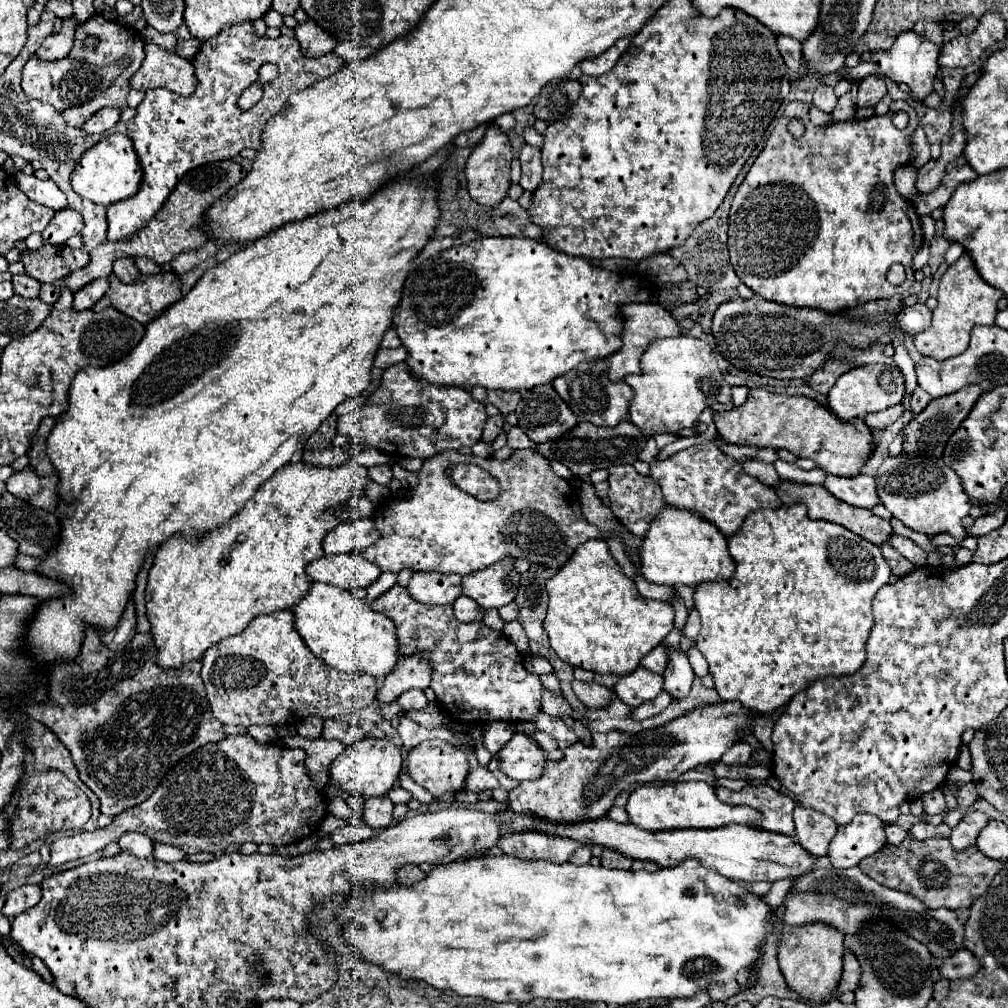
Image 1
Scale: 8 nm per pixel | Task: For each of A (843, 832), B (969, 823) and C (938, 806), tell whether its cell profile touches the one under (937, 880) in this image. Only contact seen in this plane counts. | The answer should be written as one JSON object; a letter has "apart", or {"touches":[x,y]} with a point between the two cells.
{"A":{"touches":[872,853]},"B":{"touches":[957,849]},"C":"apart"}

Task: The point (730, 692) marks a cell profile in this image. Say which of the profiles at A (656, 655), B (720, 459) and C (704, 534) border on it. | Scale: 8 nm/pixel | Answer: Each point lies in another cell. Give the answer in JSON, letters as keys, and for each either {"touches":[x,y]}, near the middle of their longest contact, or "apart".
{"A":"apart","B":{"touches":[749,513]},"C":{"touches":[732,572]}}

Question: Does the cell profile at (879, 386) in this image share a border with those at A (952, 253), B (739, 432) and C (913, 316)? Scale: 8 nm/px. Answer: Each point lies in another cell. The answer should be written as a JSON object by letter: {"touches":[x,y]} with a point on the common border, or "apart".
{"A":"apart","B":{"touches":[839,417]},"C":"apart"}

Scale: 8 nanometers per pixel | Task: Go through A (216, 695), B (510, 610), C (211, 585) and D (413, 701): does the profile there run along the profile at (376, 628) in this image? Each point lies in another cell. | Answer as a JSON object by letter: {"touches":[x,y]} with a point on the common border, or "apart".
{"A":{"touches":[319,657]},"B":"apart","C":{"touches":[302,596]},"D":"apart"}

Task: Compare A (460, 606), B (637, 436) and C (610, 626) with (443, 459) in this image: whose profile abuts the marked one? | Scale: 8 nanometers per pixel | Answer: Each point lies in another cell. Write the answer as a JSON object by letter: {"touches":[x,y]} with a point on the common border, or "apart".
{"A":"apart","B":{"touches":[543,455]},"C":{"touches":[576,548]}}

